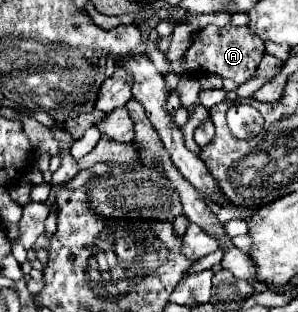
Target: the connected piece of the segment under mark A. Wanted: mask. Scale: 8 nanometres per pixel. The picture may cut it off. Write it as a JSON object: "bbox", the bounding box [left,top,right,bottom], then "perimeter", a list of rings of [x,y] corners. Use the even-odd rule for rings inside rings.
{"bbox":[183,25,265,85],"perimeter":[[[207,25],[205,29],[197,31],[189,49],[185,51],[183,61],[187,75],[199,75],[203,71],[219,75],[223,79],[233,79],[237,85],[243,85],[245,81],[255,77],[257,65],[261,63],[263,55],[265,55],[265,43],[257,35],[249,35],[247,27]]]}

